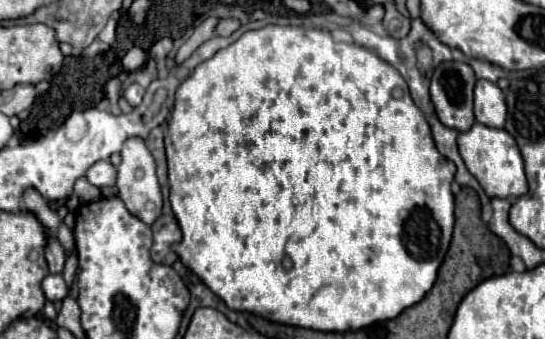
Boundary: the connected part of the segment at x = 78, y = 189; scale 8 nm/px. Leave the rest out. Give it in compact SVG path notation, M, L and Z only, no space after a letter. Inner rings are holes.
M79 178L73 186L73 194L79 196L83 202L93 202L93 200L99 200L101 198L101 190L97 186L91 186L87 182L87 178Z

